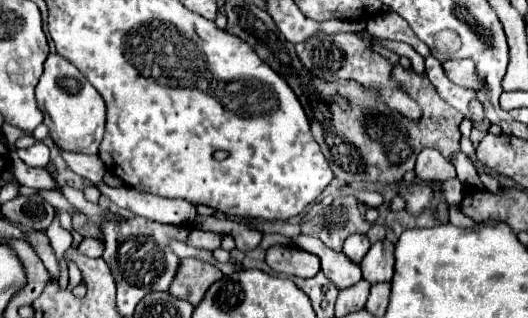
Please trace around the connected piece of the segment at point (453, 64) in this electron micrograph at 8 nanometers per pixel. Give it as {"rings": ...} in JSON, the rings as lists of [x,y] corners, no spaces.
{"rings":[[[460,59],[460,61],[444,61],[442,69],[446,73],[446,77],[466,89],[474,89],[480,91],[484,89],[484,81],[480,81],[480,77],[476,77],[476,67],[474,61],[468,59]]]}

